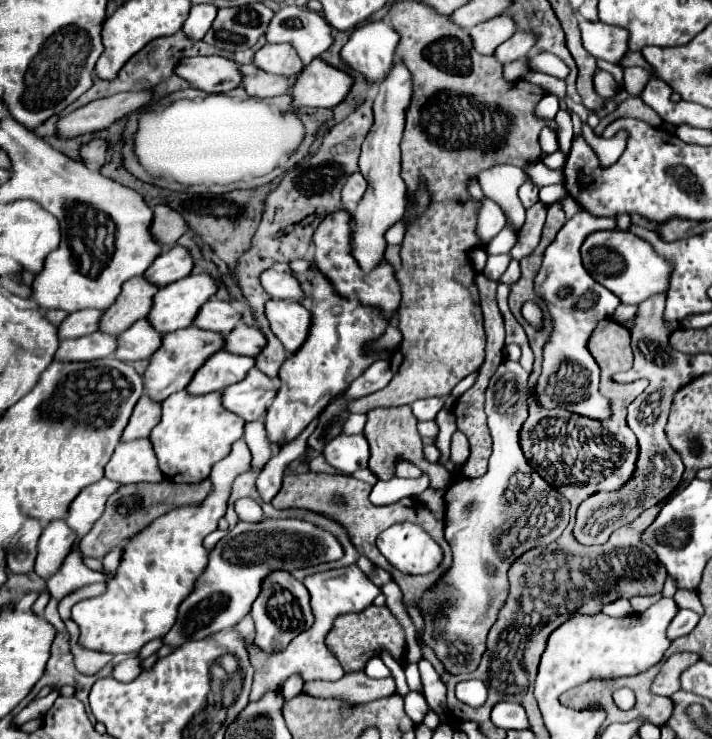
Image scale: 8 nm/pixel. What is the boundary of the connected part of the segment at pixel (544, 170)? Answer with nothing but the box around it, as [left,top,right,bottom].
[523,161,563,187]

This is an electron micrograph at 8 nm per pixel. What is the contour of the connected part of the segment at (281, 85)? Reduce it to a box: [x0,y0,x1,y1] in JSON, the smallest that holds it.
[241,65,293,99]

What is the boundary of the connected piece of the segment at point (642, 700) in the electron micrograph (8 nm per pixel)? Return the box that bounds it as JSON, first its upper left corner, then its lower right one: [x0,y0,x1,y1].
[599,661,673,723]

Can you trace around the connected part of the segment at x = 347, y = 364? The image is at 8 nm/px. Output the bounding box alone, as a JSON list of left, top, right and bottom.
[267,271,387,443]

